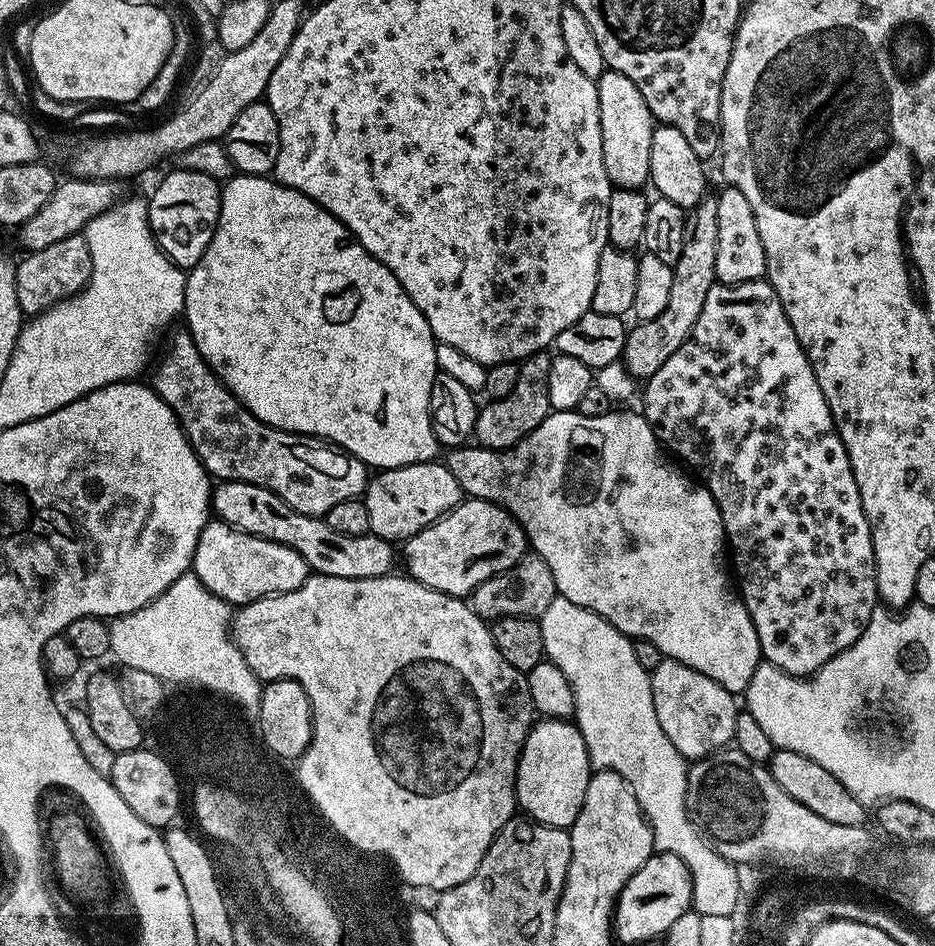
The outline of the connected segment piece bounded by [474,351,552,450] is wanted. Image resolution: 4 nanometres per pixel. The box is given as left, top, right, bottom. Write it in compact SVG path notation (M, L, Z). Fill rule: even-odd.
M547 351L527 356L520 364L518 383L514 390L501 400L488 400L477 411L474 440L481 448L503 450L514 447L519 440L526 438L552 411L550 406L550 362L552 356Z

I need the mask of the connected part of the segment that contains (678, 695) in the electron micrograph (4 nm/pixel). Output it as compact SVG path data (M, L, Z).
M666 658L658 662L658 670L650 673L650 694L654 694L654 714L658 714L658 723L662 725L666 738L674 742L674 750L678 750L678 754L682 754L685 760L701 760L711 752L718 752L732 744L738 711L737 697L714 682L714 678L706 678L706 674L698 674L698 670L690 670L690 666Z

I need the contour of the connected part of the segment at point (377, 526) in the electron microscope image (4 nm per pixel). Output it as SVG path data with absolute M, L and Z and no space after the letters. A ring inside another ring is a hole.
M429 462L377 471L369 479L362 499L366 515L370 518L371 535L381 536L383 540L403 542L458 506L462 493L447 463Z

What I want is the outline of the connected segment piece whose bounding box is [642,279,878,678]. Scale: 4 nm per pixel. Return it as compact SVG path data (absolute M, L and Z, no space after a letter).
M767 279L741 284L719 282L712 284L710 294L706 294L706 303L702 305L702 314L698 314L698 322L690 338L682 342L682 346L678 346L676 353L659 368L658 374L648 377L643 388L642 415L654 430L656 439L677 461L683 462L699 477L704 487L710 490L722 514L726 544L730 549L730 564L738 581L740 596L754 622L761 657L791 676L801 678L813 676L819 668L826 666L826 662L830 662L830 658L854 646L862 630L866 630L872 611L878 607L876 563L870 526L862 510L862 498L858 494L858 482L854 482L854 474L850 470L846 446L842 446L842 438L834 426L830 406L826 406L822 386L818 386L818 378L814 378L814 370L794 334L794 326L790 326L790 318L786 318L786 310L782 310L782 302L778 302L778 294L774 294L772 285Z

